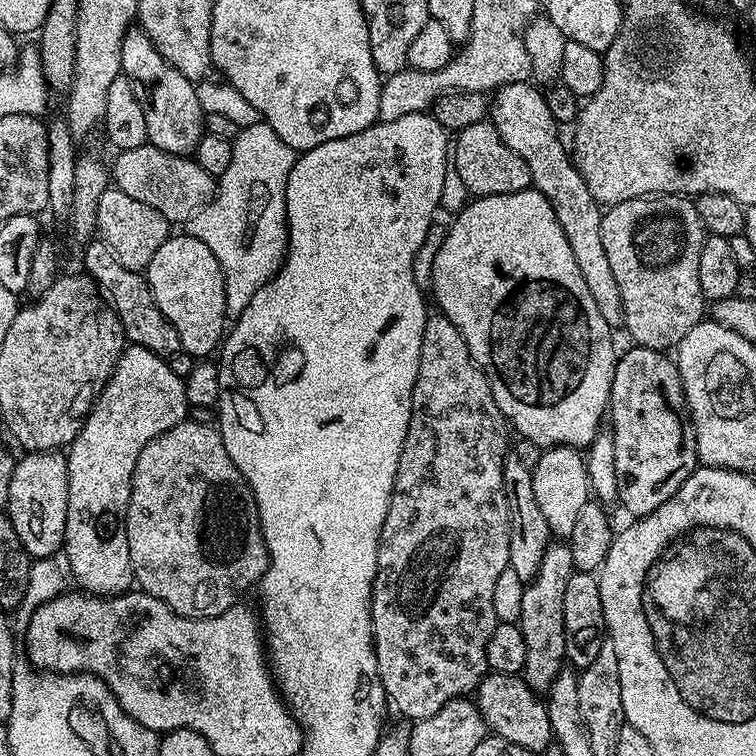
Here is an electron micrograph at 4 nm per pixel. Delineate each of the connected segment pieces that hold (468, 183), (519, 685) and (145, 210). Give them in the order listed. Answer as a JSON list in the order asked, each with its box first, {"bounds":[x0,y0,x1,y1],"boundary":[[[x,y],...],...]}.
[{"bounds":[452,120,532,197],"boundary":[[[488,120],[459,129],[452,144],[452,166],[458,170],[463,185],[473,197],[518,193],[532,183],[526,162],[502,142],[497,128]]]},{"bounds":[474,671,553,754],"boundary":[[[489,671],[476,687],[474,699],[491,735],[526,746],[533,754],[545,753],[553,743],[547,703],[519,675]]]},{"bounds":[96,186,170,273],"boundary":[[[109,186],[102,198],[98,198],[98,214],[96,215],[98,238],[108,247],[110,254],[126,266],[126,270],[143,273],[147,269],[150,258],[158,251],[158,246],[166,242],[170,235],[170,222],[142,202],[130,198],[130,194],[122,194],[115,186]]]}]

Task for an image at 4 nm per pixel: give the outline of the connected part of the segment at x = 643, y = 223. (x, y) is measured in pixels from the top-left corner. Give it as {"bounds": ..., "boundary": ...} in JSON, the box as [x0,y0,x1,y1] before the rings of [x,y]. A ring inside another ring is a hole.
{"bounds":[602,194,706,350],"boundary":[[[657,194],[655,196],[639,196],[621,204],[611,205],[602,215],[602,247],[606,250],[606,259],[610,261],[610,270],[614,270],[614,278],[618,281],[618,290],[622,293],[622,310],[624,311],[624,328],[632,335],[631,343],[642,348],[657,350],[672,350],[676,345],[698,326],[700,320],[705,319],[706,301],[702,294],[702,285],[698,283],[698,262],[702,259],[702,246],[705,238],[704,223],[698,218],[695,199],[687,196],[674,196],[671,194]]]}

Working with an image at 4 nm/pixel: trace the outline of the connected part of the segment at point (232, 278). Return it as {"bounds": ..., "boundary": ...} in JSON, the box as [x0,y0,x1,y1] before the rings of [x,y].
{"bounds":[187,123,298,318],"boundary":[[[266,123],[246,126],[235,133],[226,174],[218,178],[220,193],[187,221],[187,235],[210,246],[222,266],[226,290],[226,317],[235,318],[250,306],[250,298],[276,275],[288,250],[286,178],[298,155]]]}

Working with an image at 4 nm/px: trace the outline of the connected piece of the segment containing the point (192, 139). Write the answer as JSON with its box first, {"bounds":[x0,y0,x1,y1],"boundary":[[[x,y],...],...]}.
{"bounds":[120,30,206,157],"boundary":[[[130,30],[124,35],[120,71],[134,89],[134,98],[142,105],[148,143],[175,156],[191,157],[206,131],[206,117],[202,106],[198,106],[196,84],[178,74],[178,70],[158,54],[148,35],[139,30]]]}

